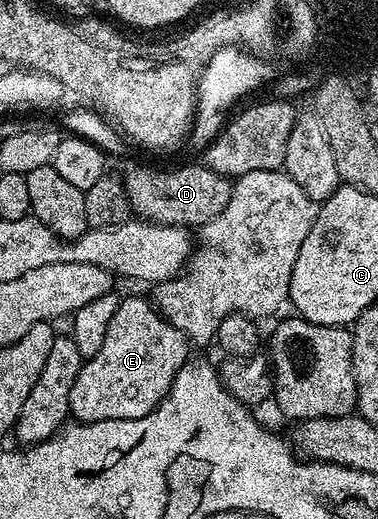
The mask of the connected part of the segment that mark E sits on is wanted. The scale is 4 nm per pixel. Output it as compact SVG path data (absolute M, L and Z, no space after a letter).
M124 296L113 315L113 320L109 323L109 331L105 331L105 343L101 343L101 351L84 360L77 375L77 383L73 383L69 391L70 416L76 422L86 423L113 419L141 419L149 415L173 387L173 379L179 368L187 364L187 348L187 336L177 331L173 323L166 321L148 298L146 301L143 297Z

